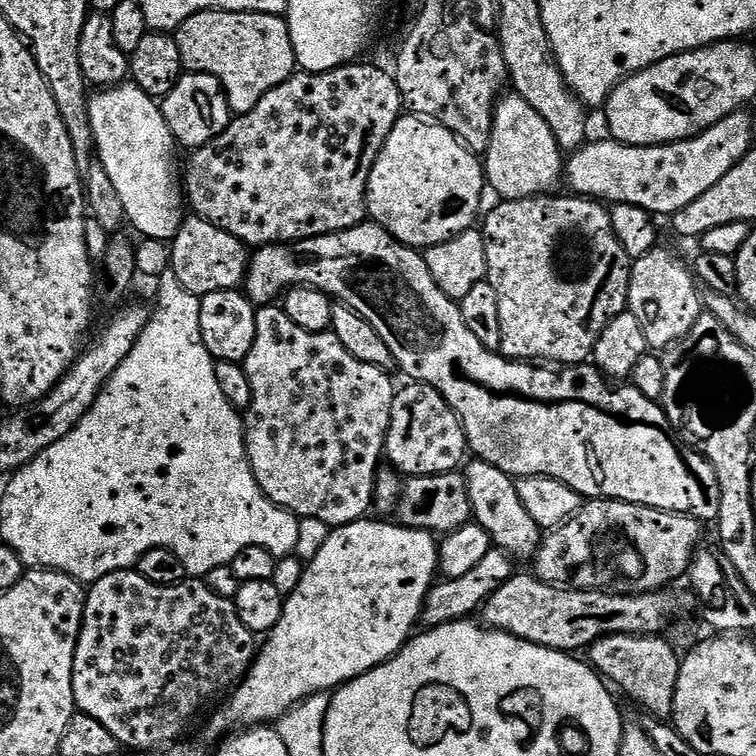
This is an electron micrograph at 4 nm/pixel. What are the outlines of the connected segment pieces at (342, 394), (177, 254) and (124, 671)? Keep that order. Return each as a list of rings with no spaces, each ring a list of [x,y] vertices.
[[[260,306],[256,309],[256,333],[254,334],[254,346],[250,346],[250,354],[242,362],[246,370],[246,378],[250,378],[250,390],[252,391],[252,401],[250,406],[243,413],[244,421],[244,445],[248,451],[248,461],[252,467],[254,478],[258,486],[275,502],[279,508],[285,508],[297,518],[305,521],[317,520],[320,524],[327,526],[339,526],[342,524],[352,524],[355,520],[363,520],[369,515],[368,507],[371,509],[374,504],[376,494],[376,478],[381,471],[382,457],[385,455],[384,443],[390,430],[390,410],[394,406],[397,385],[392,385],[392,380],[387,371],[378,366],[370,366],[370,362],[358,362],[342,342],[331,332],[311,332],[302,330],[302,326],[297,326],[295,322],[290,322],[290,318],[284,313],[280,306]]]
[[[192,214],[180,225],[178,234],[170,241],[172,249],[171,272],[178,274],[178,282],[194,295],[202,297],[218,290],[236,290],[248,275],[249,249],[234,234],[226,234],[208,220]]]
[[[125,570],[123,572],[111,572],[106,574],[106,578],[87,589],[84,598],[84,617],[80,627],[80,637],[78,646],[74,654],[74,674],[72,675],[72,685],[74,686],[74,698],[79,711],[85,712],[90,718],[98,718],[110,734],[125,749],[127,748],[160,748],[171,746],[181,739],[180,736],[188,728],[188,723],[200,712],[200,707],[207,700],[212,700],[227,684],[236,686],[248,675],[254,661],[258,656],[257,637],[246,626],[242,626],[242,618],[238,618],[238,610],[233,601],[226,598],[218,598],[214,590],[205,586],[203,579],[189,578],[174,586],[154,586],[154,582],[146,582],[142,574],[135,570]]]

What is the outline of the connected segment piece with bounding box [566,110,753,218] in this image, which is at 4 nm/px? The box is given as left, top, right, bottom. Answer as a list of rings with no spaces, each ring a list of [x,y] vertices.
[[[741,110],[722,118],[714,126],[710,126],[697,136],[688,140],[676,140],[672,144],[653,144],[651,146],[637,146],[635,144],[621,144],[618,140],[603,138],[597,144],[585,143],[583,148],[576,149],[566,160],[566,184],[573,193],[597,202],[607,202],[609,205],[629,204],[642,206],[657,217],[671,217],[673,212],[682,210],[682,206],[690,206],[694,198],[702,198],[710,186],[722,182],[724,175],[753,147],[752,120],[747,111]]]

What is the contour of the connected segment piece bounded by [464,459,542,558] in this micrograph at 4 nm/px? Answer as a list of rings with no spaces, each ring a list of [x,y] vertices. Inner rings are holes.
[[[473,459],[471,463],[464,472],[464,480],[468,484],[475,523],[480,524],[482,530],[486,530],[486,534],[490,534],[495,547],[516,558],[535,557],[542,539],[542,529],[534,522],[534,518],[530,518],[530,514],[526,514],[526,506],[522,506],[518,498],[513,477],[498,470],[493,464],[487,464],[484,460]]]

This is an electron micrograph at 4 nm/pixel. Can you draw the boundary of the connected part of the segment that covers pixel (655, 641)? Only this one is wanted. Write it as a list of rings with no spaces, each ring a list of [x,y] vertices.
[[[659,635],[603,636],[592,643],[590,655],[591,667],[595,668],[609,685],[617,684],[634,703],[641,704],[648,711],[649,717],[662,721],[671,717],[682,656],[667,639]]]

